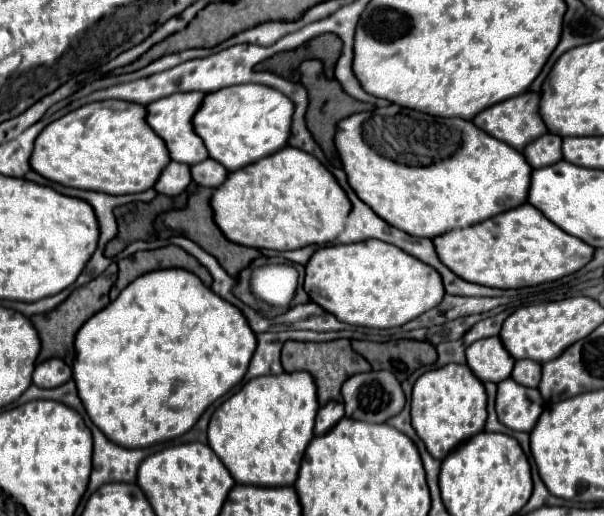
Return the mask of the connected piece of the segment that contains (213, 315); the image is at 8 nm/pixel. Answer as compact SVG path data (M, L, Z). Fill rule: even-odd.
M157 269L153 273L145 273L145 275L137 277L129 287L125 287L119 293L119 297L111 305L107 305L105 309L101 309L99 313L95 313L91 319L87 319L83 323L83 327L75 335L77 355L73 361L73 379L77 383L79 397L87 409L89 417L105 433L105 437L109 441L113 441L117 445L125 445L129 449L149 447L153 443L163 443L163 441L169 441L169 439L175 439L175 437L187 433L197 423L201 413L213 401L223 397L227 391L231 391L245 377L247 367L249 367L249 359L253 357L255 347L257 347L257 337L251 331L245 315L235 305L217 297L217 293L213 293L207 285L203 285L203 281L195 273L189 273L185 269Z

